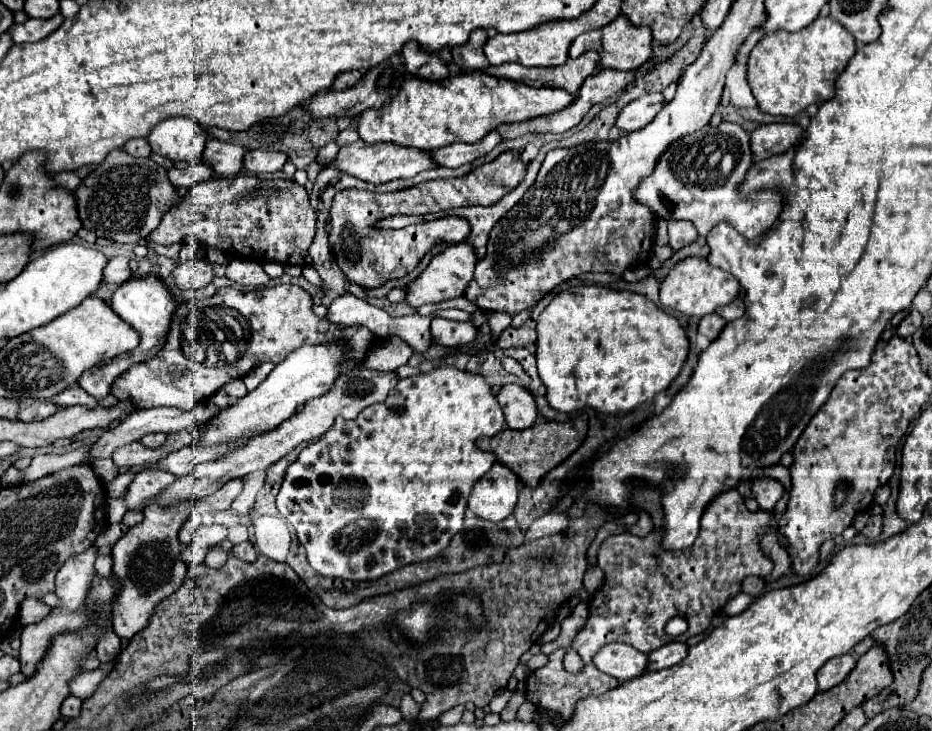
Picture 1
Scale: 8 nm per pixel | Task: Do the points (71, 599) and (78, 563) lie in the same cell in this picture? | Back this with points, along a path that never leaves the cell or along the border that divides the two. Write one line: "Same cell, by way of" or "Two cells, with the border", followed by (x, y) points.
Same cell, by way of (78, 581)

